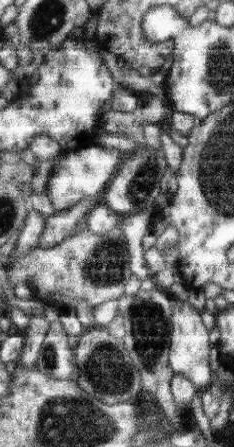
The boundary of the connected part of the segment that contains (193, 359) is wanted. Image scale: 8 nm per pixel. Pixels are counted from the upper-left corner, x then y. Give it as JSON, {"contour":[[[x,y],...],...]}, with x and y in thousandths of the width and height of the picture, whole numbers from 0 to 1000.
{"contour":[[[744,667],[739,682],[748,687],[748,705],[739,705],[748,745],[735,758],[731,814],[761,834],[829,850],[859,877],[893,872],[923,850],[910,819],[902,819],[902,779],[910,779],[902,738],[868,716],[868,696],[850,694],[833,680],[782,676],[756,667]]]}

